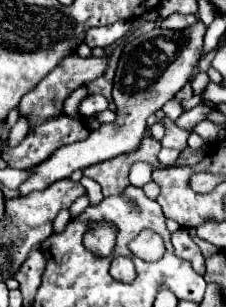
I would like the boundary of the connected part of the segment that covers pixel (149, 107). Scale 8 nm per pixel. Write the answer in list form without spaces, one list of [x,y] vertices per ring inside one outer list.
[[[198,20],[194,26],[186,30],[164,30],[156,28],[148,34],[132,38],[126,42],[122,56],[118,60],[112,100],[116,104],[116,120],[112,124],[104,124],[98,130],[90,132],[90,136],[82,142],[74,142],[58,148],[46,162],[32,168],[32,176],[20,184],[20,194],[26,196],[32,190],[44,190],[52,182],[68,178],[74,170],[84,170],[96,162],[104,162],[116,158],[118,154],[128,154],[130,150],[138,150],[142,138],[148,132],[148,118],[154,116],[168,100],[176,96],[176,92],[192,80],[192,74],[202,58],[206,26]]]

